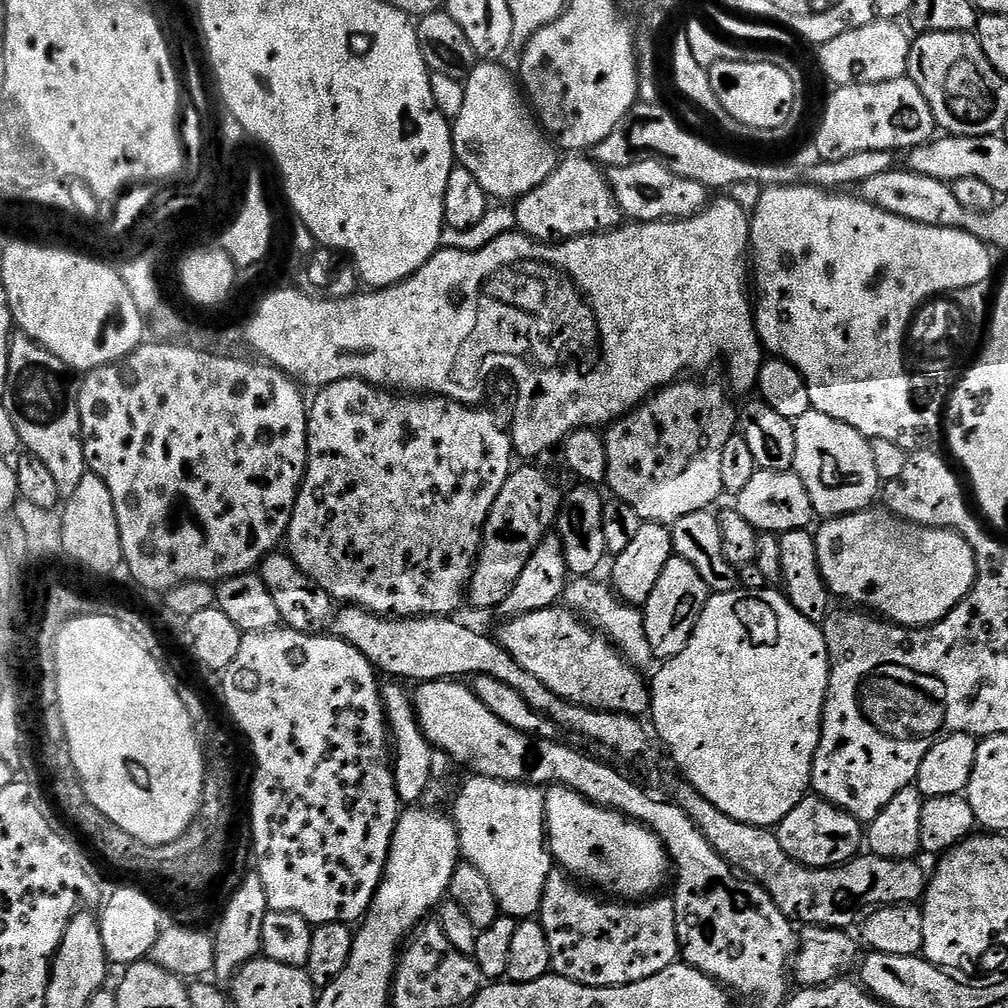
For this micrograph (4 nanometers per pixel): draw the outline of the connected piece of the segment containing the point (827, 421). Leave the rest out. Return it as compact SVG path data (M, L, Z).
M815 410L802 414L802 418L798 418L794 423L794 471L798 478L802 478L806 494L810 494L810 502L817 517L849 516L851 512L865 511L873 503L871 500L875 496L877 499L882 492L882 481L878 478L878 469L874 466L874 454L868 437L854 430L854 426L846 426L846 422L838 422Z

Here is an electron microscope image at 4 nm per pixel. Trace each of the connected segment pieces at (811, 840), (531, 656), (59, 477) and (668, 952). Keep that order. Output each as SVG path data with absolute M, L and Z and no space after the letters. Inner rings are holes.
M815 794L805 795L798 806L782 818L775 833L778 842L782 842L782 850L807 868L838 868L861 855L866 844L866 828L861 821Z
M567 606L543 608L537 612L527 612L521 616L513 616L503 621L497 632L494 632L496 643L500 644L542 686L550 686L554 694L563 700L569 700L583 708L597 708L600 712L621 712L627 716L643 717L650 708L650 684L640 677L641 669L632 664L624 653L604 635L603 632L585 622L577 613Z
M17 331L8 347L8 390L3 393L3 403L18 426L21 445L31 455L42 458L42 463L54 477L61 497L67 498L78 490L86 465L84 440L80 437L80 411L78 410L77 373L62 358L50 354L22 331Z
M554 870L545 884L538 913L540 925L546 930L550 942L552 972L562 978L570 978L570 982L578 982L582 986L613 988L630 982L642 982L666 970L666 966L677 963L680 956L680 943L676 933L675 902L672 898L660 899L617 902L612 898L601 898L595 891L581 887L567 872Z

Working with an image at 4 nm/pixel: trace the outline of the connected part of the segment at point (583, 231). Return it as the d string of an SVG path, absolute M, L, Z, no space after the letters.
M587 155L569 156L572 156L569 160L559 161L541 185L515 201L515 227L531 240L559 242L621 227L622 213L608 185L605 169Z

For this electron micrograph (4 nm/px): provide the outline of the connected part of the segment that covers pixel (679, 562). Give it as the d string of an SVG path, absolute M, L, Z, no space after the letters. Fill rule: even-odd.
M675 554L670 562L666 562L650 598L642 605L646 642L650 642L650 650L657 661L669 660L686 650L686 642L690 642L694 626L698 626L698 618L702 618L702 610L706 610L709 595L706 582L702 582L702 574L698 574L690 562Z

